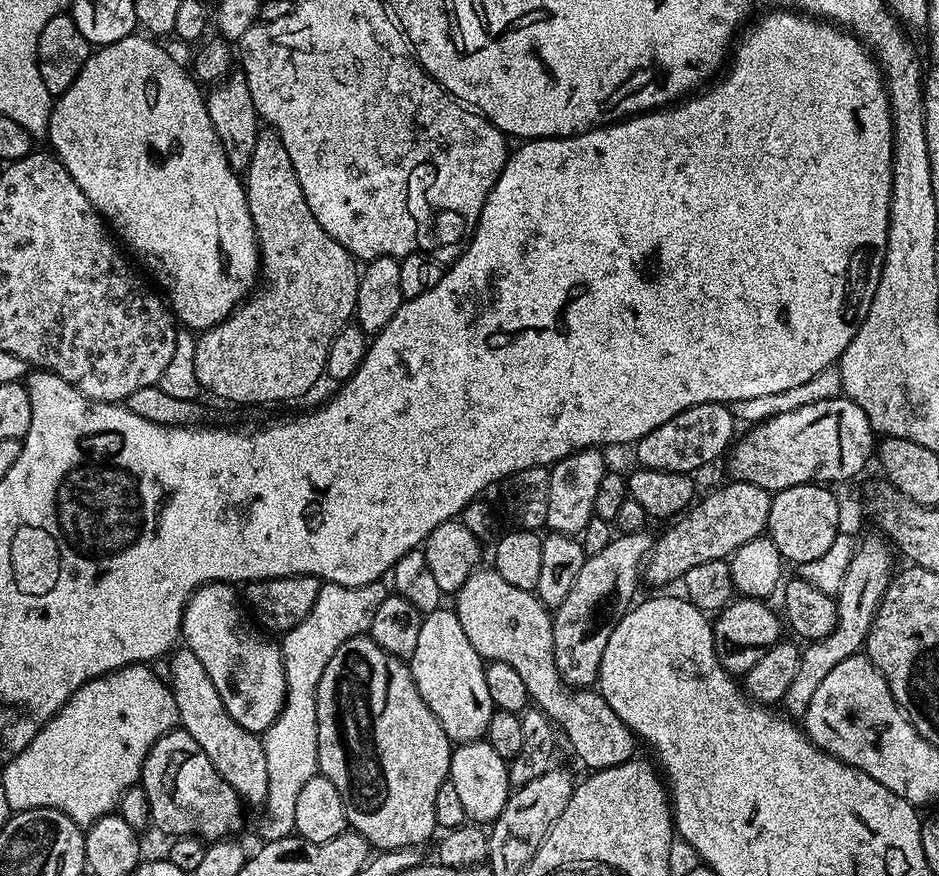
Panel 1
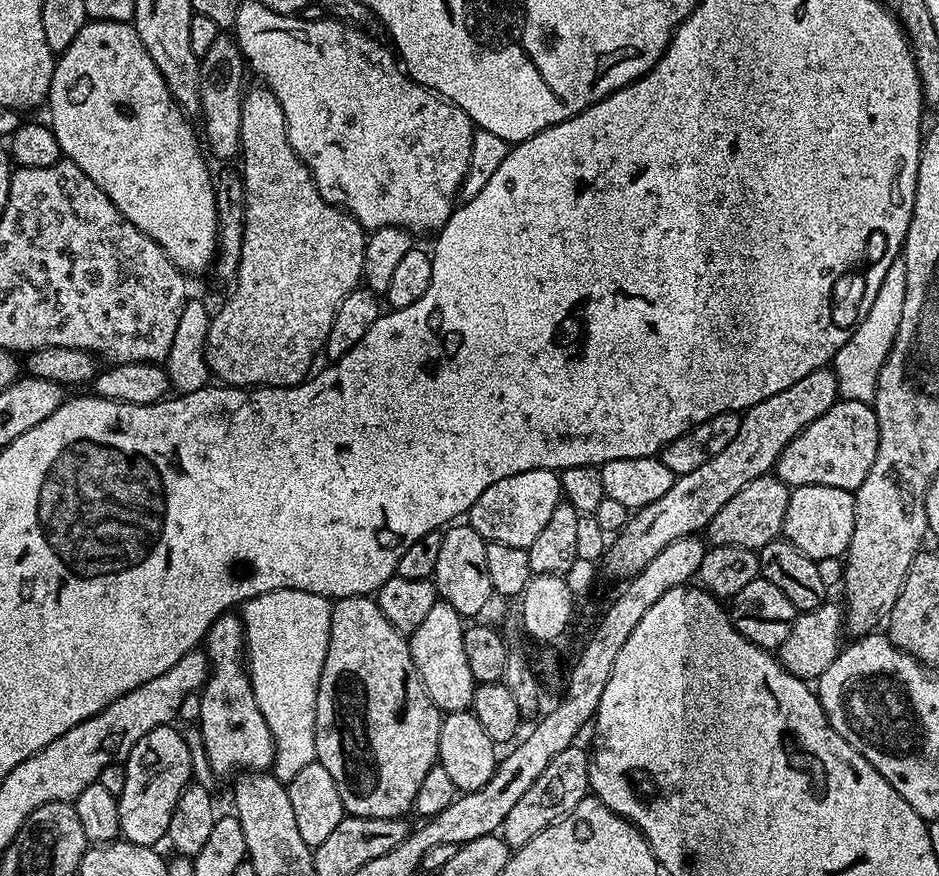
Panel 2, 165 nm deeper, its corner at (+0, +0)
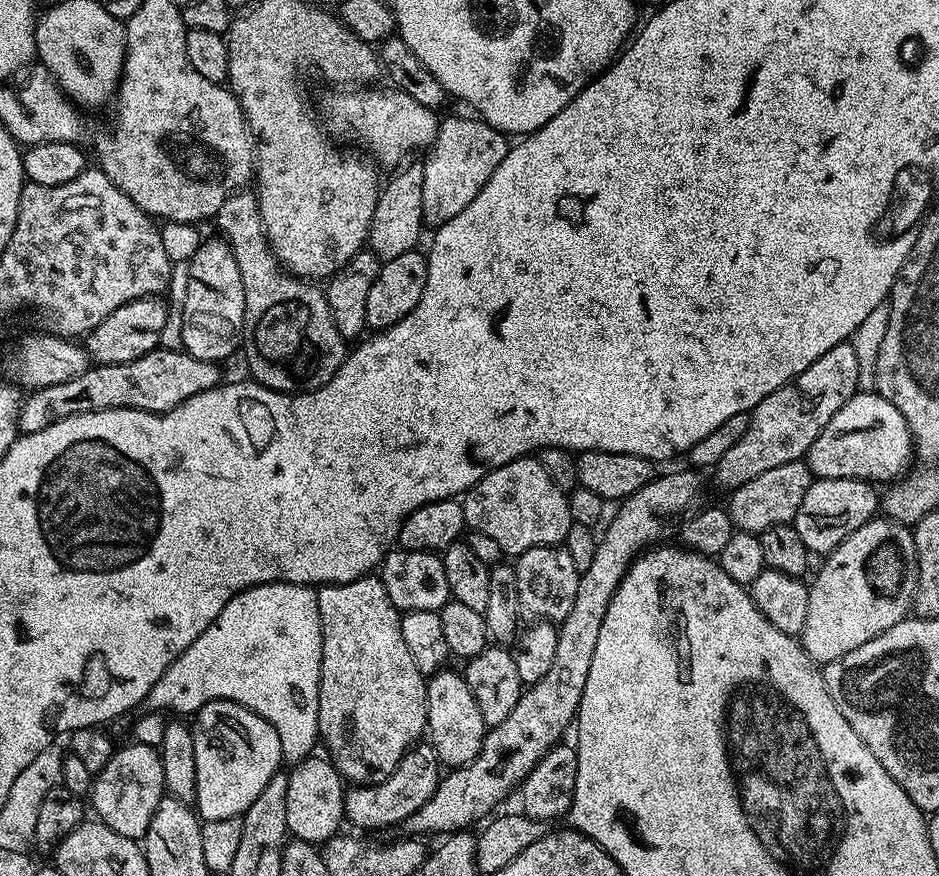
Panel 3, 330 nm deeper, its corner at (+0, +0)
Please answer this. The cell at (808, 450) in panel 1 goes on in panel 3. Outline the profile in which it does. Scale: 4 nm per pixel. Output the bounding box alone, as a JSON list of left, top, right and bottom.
[806,390,914,482]

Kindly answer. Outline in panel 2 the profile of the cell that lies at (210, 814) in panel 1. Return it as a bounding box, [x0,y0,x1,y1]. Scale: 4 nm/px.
[124,725,193,847]

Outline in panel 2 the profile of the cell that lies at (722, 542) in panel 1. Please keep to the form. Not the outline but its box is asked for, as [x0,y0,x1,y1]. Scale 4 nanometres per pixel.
[706,474,788,550]

